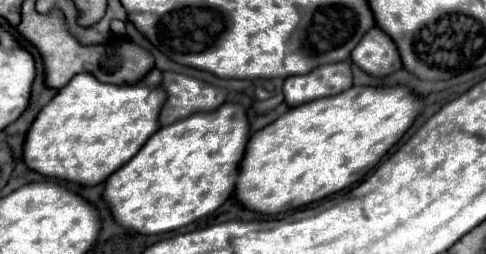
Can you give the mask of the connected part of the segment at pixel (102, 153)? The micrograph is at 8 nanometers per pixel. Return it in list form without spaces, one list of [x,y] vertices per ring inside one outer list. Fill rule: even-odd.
[[[153,68],[141,84],[111,86],[101,84],[95,76],[75,76],[55,98],[43,106],[27,130],[23,144],[23,162],[29,170],[67,180],[79,186],[97,186],[105,182],[117,168],[129,162],[159,130],[157,112],[161,112],[161,100],[165,92],[157,88],[161,84],[161,70]]]

